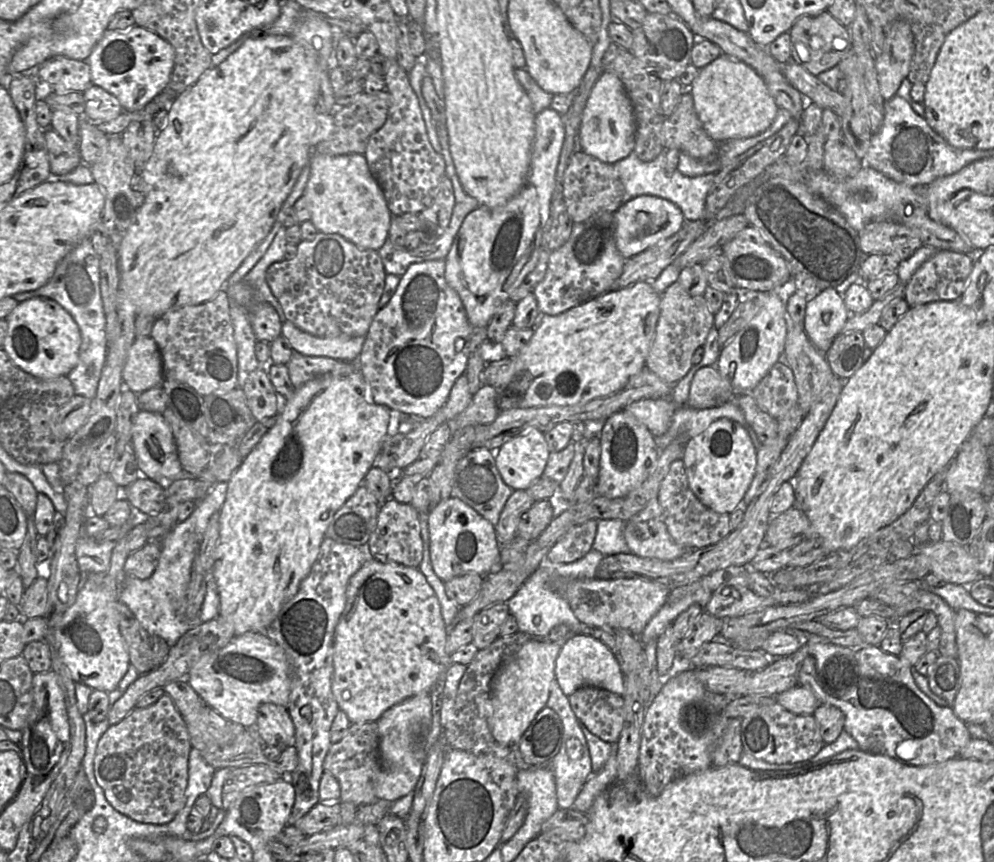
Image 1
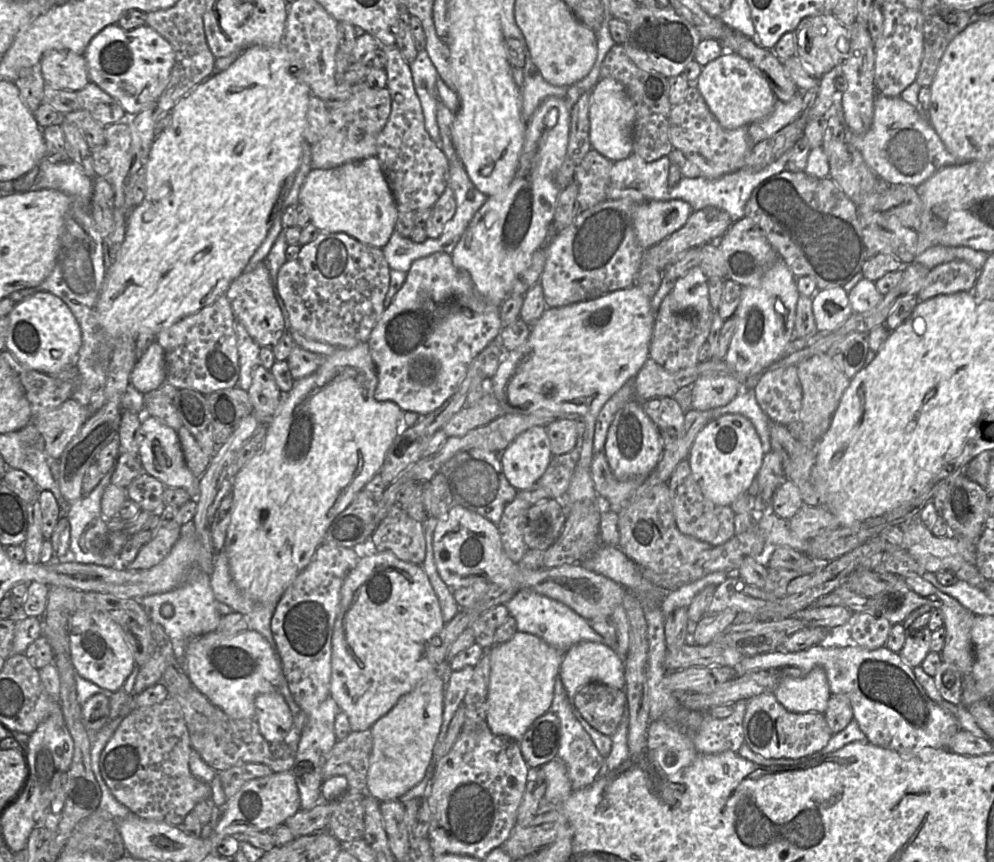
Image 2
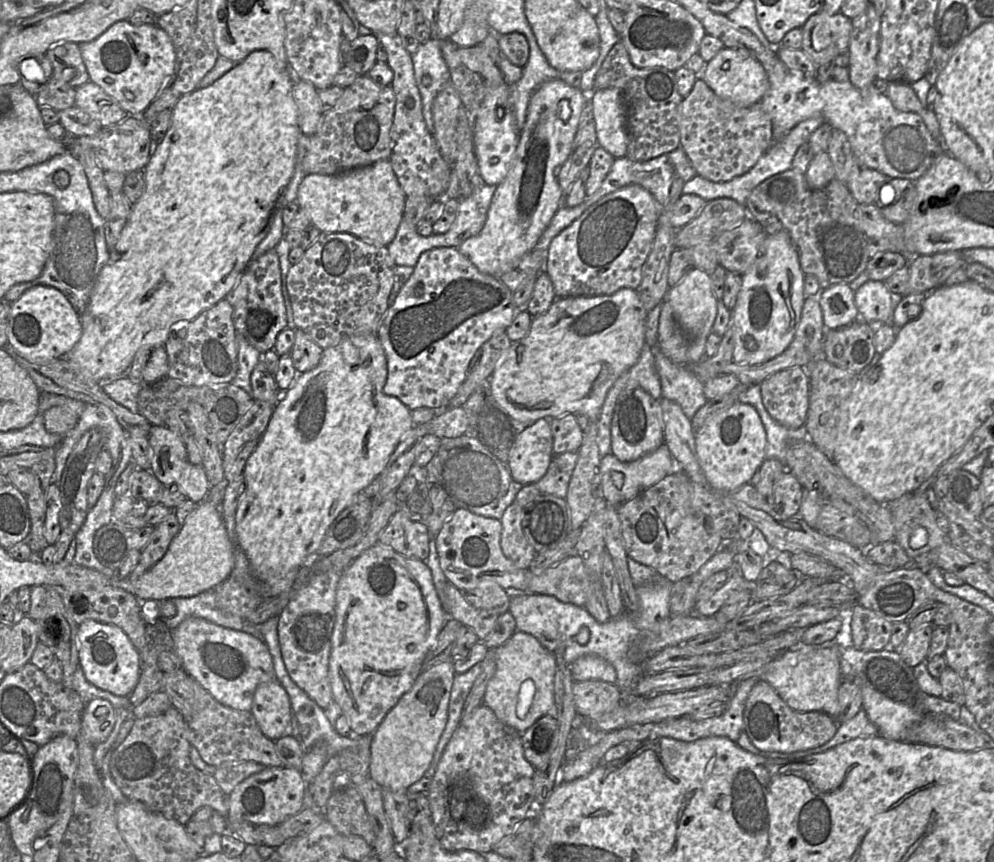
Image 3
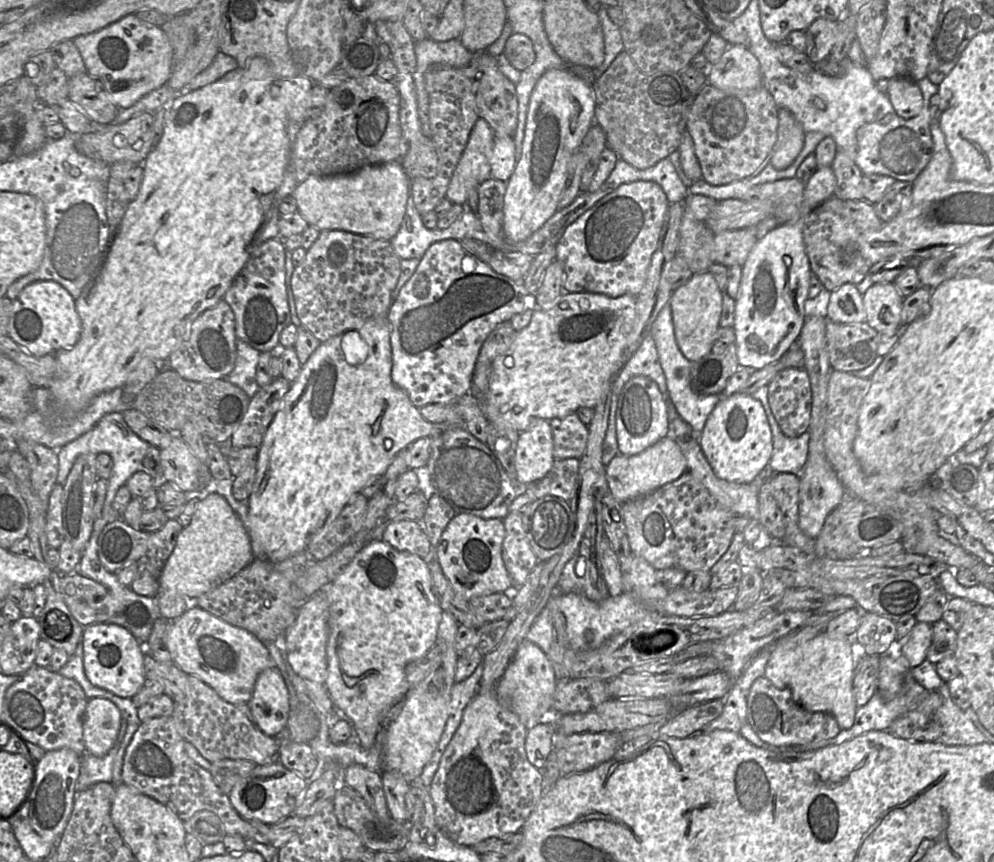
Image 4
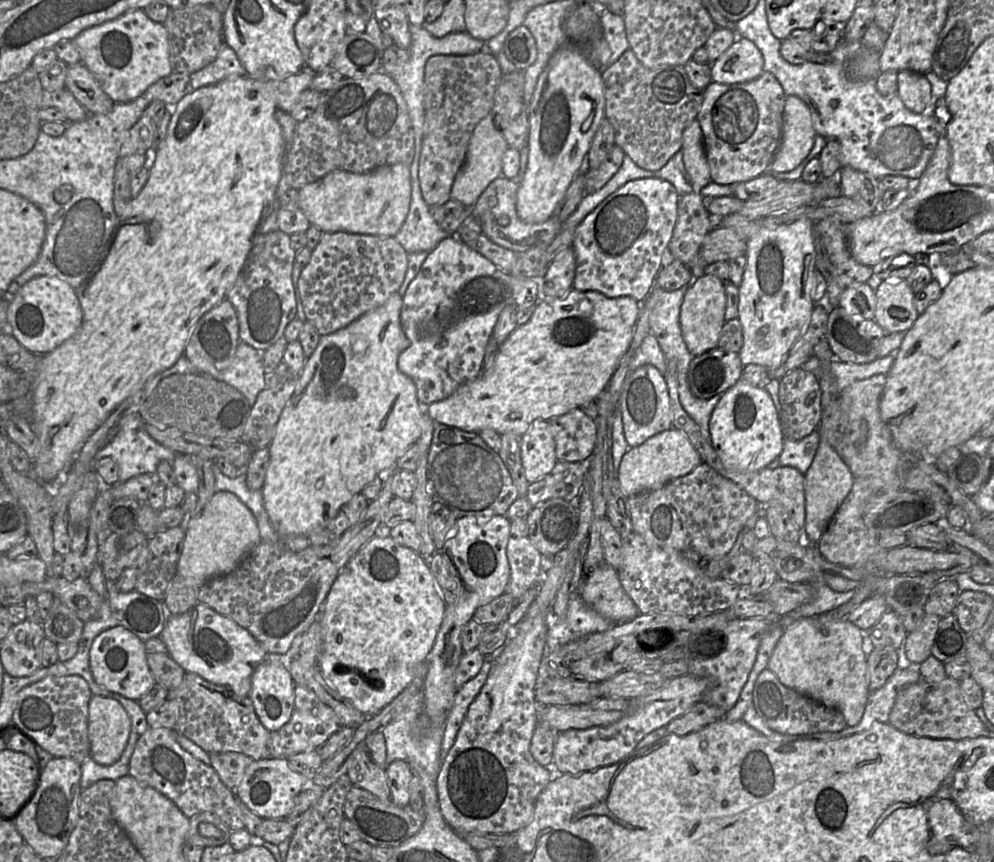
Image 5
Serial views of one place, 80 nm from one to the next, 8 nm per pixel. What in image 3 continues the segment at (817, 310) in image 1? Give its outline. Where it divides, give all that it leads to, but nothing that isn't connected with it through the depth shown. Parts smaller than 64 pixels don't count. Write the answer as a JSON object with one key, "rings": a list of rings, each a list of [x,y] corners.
{"rings":[[[836,284],[823,290],[819,305],[827,330],[841,329],[860,320],[855,292],[849,284]]]}

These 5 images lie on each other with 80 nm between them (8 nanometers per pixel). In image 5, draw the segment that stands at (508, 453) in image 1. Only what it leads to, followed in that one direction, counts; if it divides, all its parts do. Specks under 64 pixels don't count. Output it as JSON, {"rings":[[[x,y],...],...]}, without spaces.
{"rings":[[[533,421],[529,430],[521,437],[521,460],[529,483],[540,480],[553,470],[558,460],[549,421]]]}

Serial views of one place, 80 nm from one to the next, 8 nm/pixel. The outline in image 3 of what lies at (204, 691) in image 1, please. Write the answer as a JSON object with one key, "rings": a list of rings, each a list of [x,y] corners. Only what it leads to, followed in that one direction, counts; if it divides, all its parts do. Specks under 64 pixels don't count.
{"rings":[[[189,617],[171,631],[171,635],[182,668],[225,706],[251,711],[257,687],[276,679],[268,646],[251,634]]]}

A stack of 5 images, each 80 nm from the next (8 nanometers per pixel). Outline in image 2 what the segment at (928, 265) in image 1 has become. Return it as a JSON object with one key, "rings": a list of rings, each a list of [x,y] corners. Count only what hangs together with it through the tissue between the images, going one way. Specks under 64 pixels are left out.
{"rings":[[[965,261],[939,264],[930,270],[917,298],[924,301],[938,295],[972,291],[978,273],[978,270]]]}

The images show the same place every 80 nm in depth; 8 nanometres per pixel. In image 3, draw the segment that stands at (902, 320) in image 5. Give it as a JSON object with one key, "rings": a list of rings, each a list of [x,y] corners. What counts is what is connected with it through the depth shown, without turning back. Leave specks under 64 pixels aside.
{"rings":[[[868,280],[855,292],[859,319],[871,326],[890,324],[897,298],[881,281]]]}

